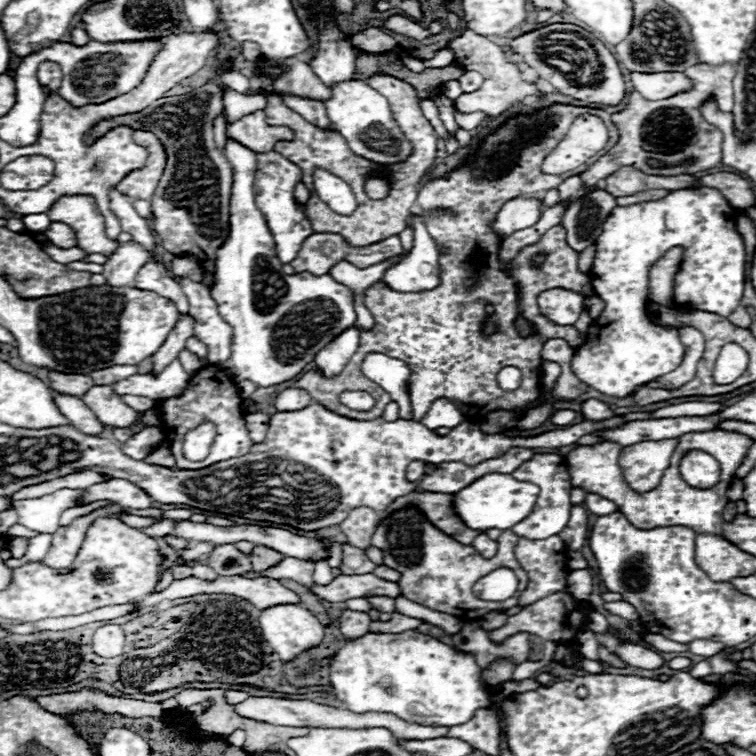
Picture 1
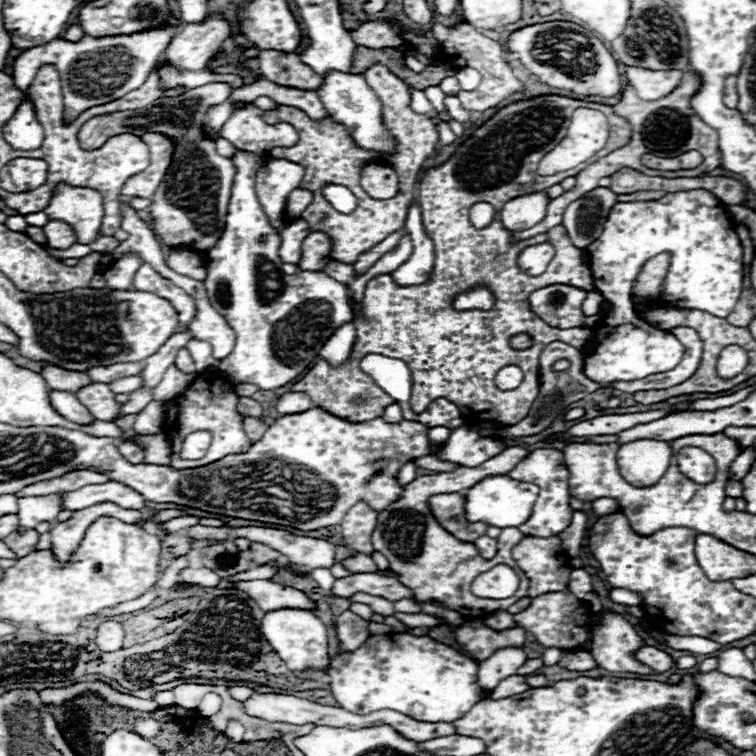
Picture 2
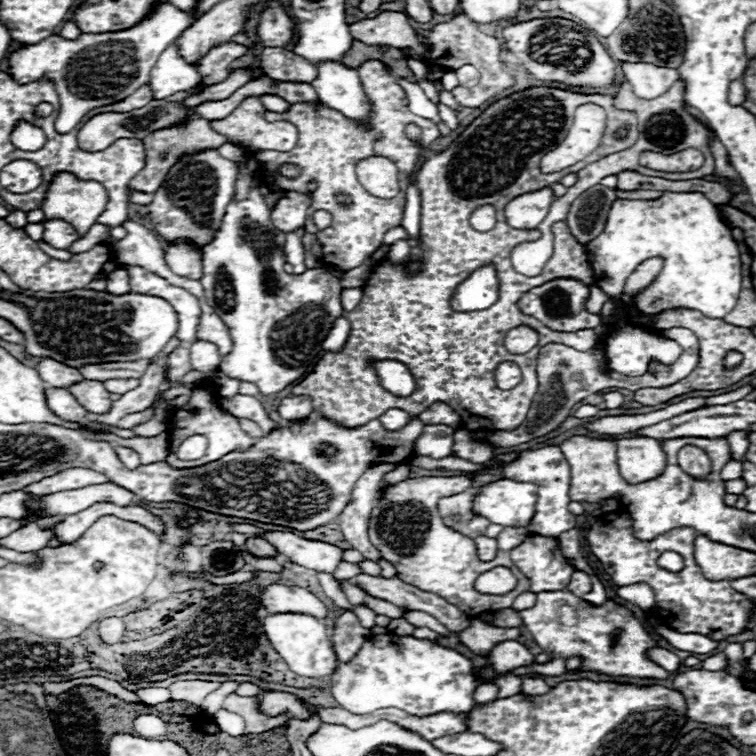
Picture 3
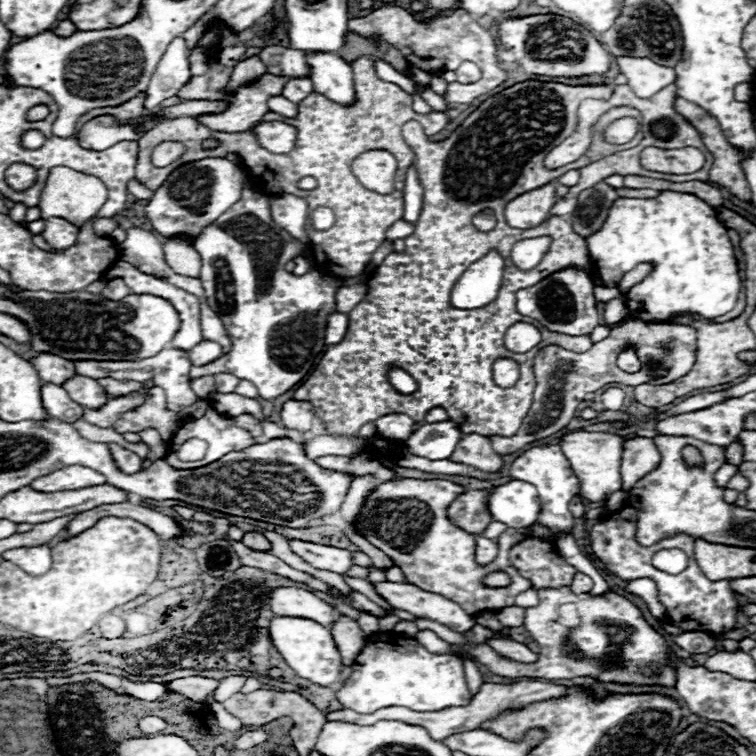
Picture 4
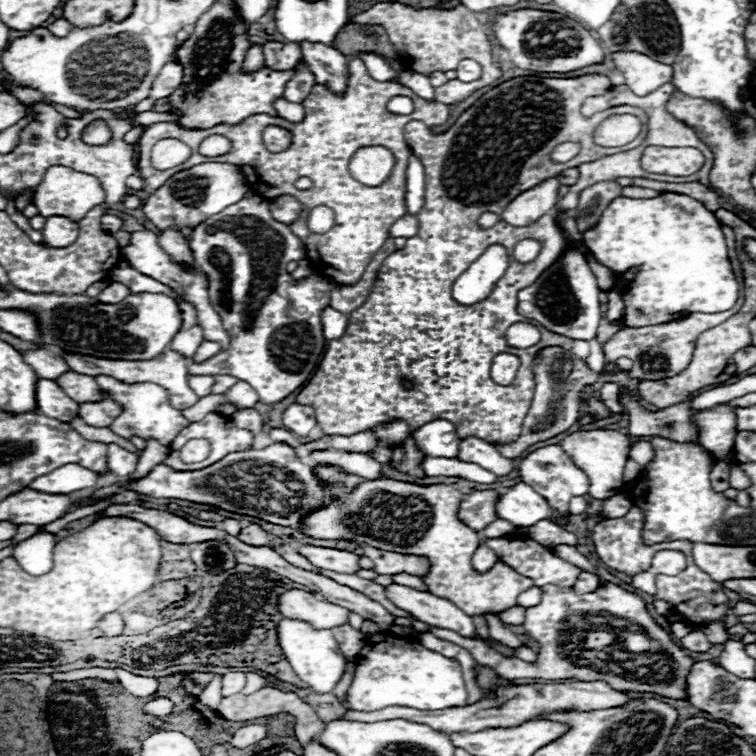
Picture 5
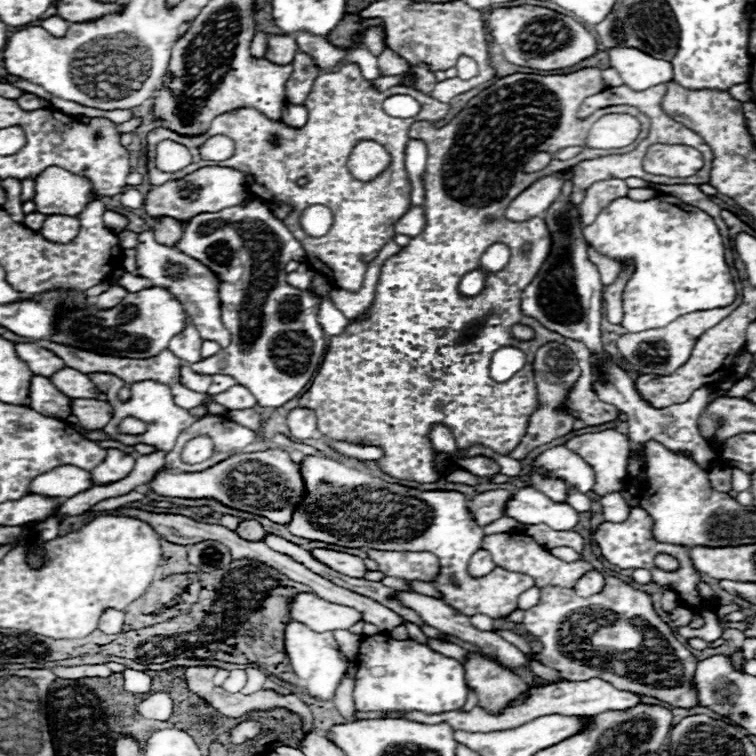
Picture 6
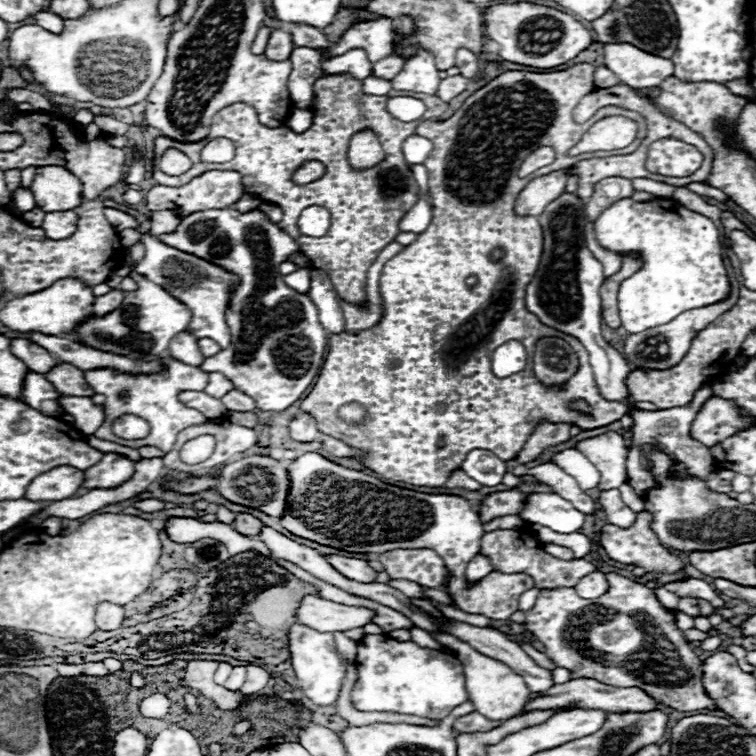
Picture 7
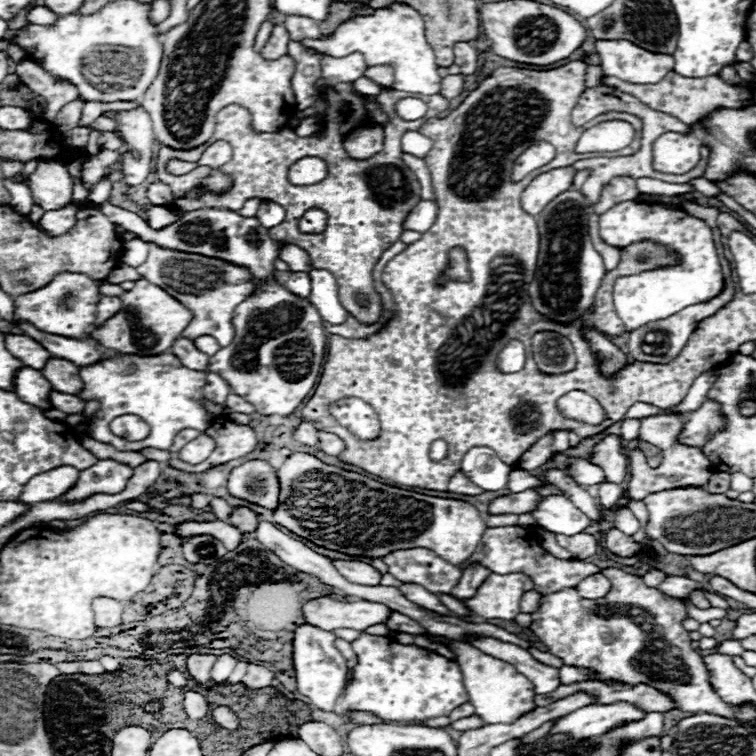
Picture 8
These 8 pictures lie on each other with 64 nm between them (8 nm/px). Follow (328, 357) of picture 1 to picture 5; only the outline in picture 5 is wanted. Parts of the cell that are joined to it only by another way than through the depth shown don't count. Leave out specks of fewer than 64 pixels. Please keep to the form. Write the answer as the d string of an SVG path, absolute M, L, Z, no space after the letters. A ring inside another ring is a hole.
M332 306L324 308L322 312L322 328L324 328L324 338L326 340L336 340L344 334L348 326L348 316L342 312L336 312Z

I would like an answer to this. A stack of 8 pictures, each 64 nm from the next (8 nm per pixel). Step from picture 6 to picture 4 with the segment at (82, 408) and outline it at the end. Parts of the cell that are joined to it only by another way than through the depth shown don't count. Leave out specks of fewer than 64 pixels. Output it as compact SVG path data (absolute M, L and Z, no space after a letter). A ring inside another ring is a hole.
M136 394L136 396L124 396L124 398L112 398L108 400L102 408L84 408L84 420L88 424L100 426L100 428L110 428L124 412L132 410L134 406L142 404L144 396Z

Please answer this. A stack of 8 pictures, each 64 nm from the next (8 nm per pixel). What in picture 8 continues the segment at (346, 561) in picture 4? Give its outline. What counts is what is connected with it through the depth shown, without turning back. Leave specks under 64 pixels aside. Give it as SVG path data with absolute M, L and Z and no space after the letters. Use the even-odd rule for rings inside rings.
M334 560L332 562L336 566L336 570L348 580L348 582L356 582L362 586L376 586L382 580L382 574L364 562L346 562L346 560Z

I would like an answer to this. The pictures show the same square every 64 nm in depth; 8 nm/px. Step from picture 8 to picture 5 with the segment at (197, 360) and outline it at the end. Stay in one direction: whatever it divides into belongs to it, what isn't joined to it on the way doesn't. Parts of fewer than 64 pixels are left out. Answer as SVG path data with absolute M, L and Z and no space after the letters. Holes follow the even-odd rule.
M178 300L178 304L180 304L180 310L182 310L182 328L172 338L170 348L174 352L180 352L184 358L192 360L198 346L202 344L202 328L196 324L194 306L190 302L184 302L184 300Z

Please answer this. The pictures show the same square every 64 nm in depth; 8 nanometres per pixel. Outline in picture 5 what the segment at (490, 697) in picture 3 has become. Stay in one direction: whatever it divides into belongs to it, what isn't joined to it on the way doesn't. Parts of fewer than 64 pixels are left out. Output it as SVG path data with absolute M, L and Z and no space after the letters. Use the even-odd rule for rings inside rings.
M594 680L594 682L572 682L572 684L520 684L514 688L500 688L498 690L498 700L488 700L482 698L480 702L464 708L446 708L440 712L420 712L414 708L404 708L404 706L392 706L376 712L356 712L348 710L344 714L344 720L356 720L356 722L378 722L378 720L392 720L392 718L402 718L418 724L428 724L430 728L442 730L442 732L480 732L488 728L514 728L520 726L528 720L532 720L538 714L550 714L550 712L564 712L564 710L580 710L580 712L590 712L590 710L604 710L604 708L614 708L614 706L624 706L630 696L624 692L614 690L608 686L604 680Z

